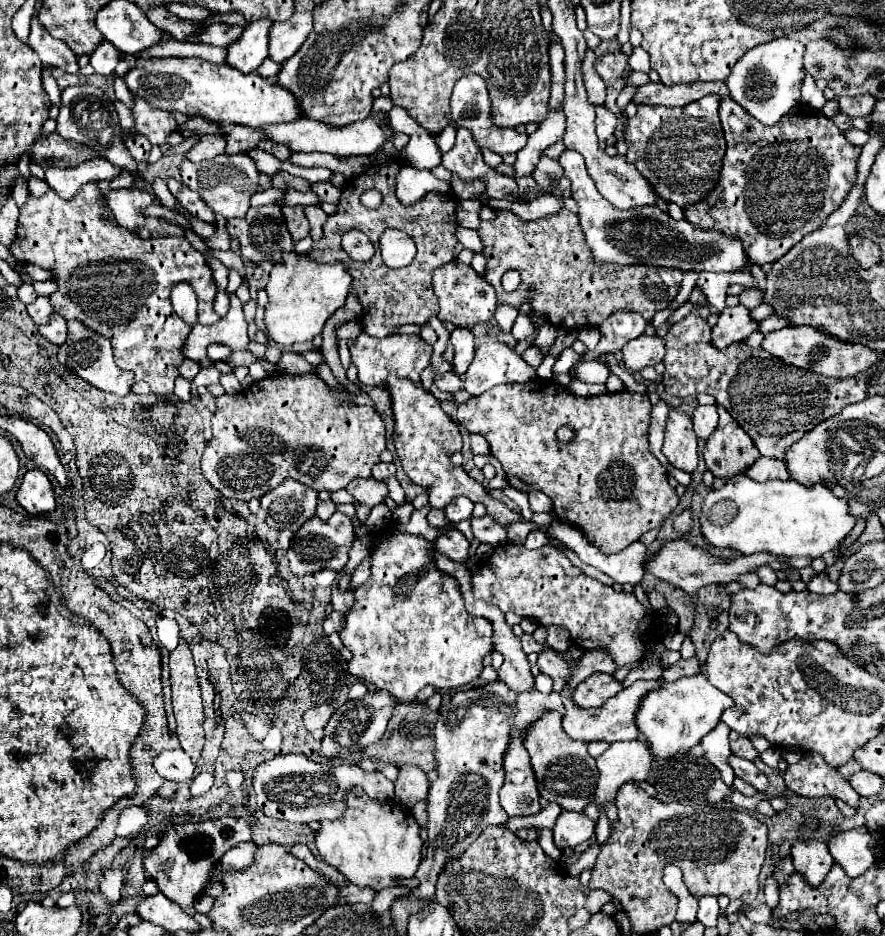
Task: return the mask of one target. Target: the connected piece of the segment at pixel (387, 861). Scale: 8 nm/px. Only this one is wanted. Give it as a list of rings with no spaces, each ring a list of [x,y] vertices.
[[[352,787],[352,791],[348,793],[346,811],[336,821],[322,821],[314,837],[316,837],[316,847],[322,861],[326,861],[336,871],[340,871],[346,877],[346,881],[356,883],[359,887],[370,887],[376,891],[394,887],[398,879],[412,879],[422,859],[420,825],[416,823],[414,815],[398,803],[378,803],[370,799],[360,787]]]

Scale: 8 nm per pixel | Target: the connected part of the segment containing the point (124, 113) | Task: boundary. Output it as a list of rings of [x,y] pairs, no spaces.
[[[114,101],[114,107],[116,107],[116,113],[118,113],[118,117],[120,117],[122,129],[126,131],[126,129],[134,127],[134,123],[132,123],[132,111],[130,111],[122,101]]]

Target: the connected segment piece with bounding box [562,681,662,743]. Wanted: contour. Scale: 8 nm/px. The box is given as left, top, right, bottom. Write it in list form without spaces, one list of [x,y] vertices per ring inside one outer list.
[[[636,681],[632,683],[628,689],[622,689],[618,695],[610,697],[606,701],[606,705],[602,707],[596,707],[596,709],[580,709],[580,707],[574,707],[574,703],[570,701],[570,693],[568,689],[562,691],[562,701],[566,705],[566,715],[562,719],[562,725],[566,729],[566,733],[572,737],[572,739],[580,739],[580,741],[606,741],[606,743],[614,743],[614,741],[624,741],[624,739],[638,739],[640,737],[640,731],[634,723],[634,715],[640,707],[640,701],[646,693],[654,691],[662,687],[660,681]]]

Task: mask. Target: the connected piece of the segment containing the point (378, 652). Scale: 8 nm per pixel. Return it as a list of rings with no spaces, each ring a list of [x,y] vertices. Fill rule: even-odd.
[[[394,533],[394,535],[374,535],[374,547],[372,547],[372,573],[368,577],[366,583],[362,583],[358,589],[354,589],[354,605],[350,607],[350,611],[346,613],[346,625],[340,631],[340,639],[344,643],[344,647],[348,647],[352,651],[352,659],[348,661],[348,671],[362,679],[372,683],[376,689],[386,689],[390,691],[396,699],[400,701],[414,701],[416,693],[426,687],[426,685],[434,685],[436,689],[456,689],[462,687],[470,681],[474,681],[476,677],[480,677],[484,665],[482,659],[492,653],[492,625],[488,619],[482,617],[474,617],[464,609],[464,601],[462,601],[462,593],[458,589],[458,581],[454,577],[450,577],[448,573],[442,573],[434,567],[434,561],[430,559],[430,547],[434,547],[432,543],[428,543],[424,537],[416,537],[416,535],[408,535],[408,533]]]

